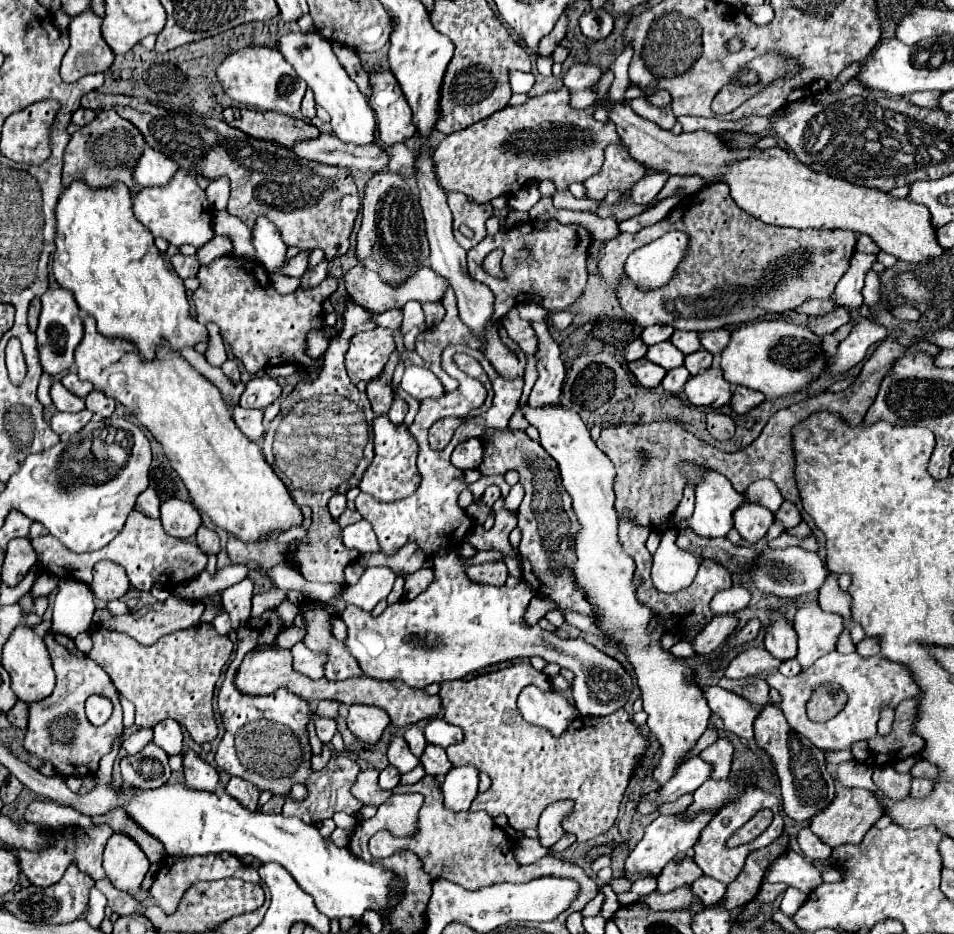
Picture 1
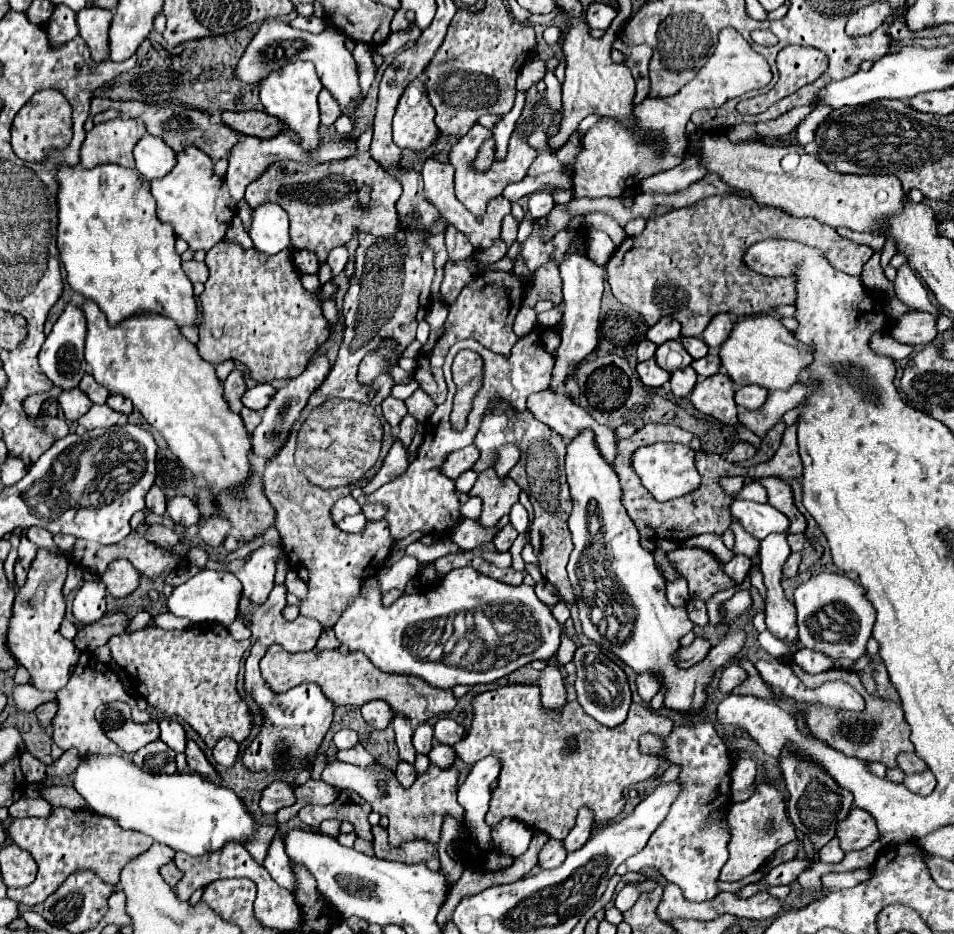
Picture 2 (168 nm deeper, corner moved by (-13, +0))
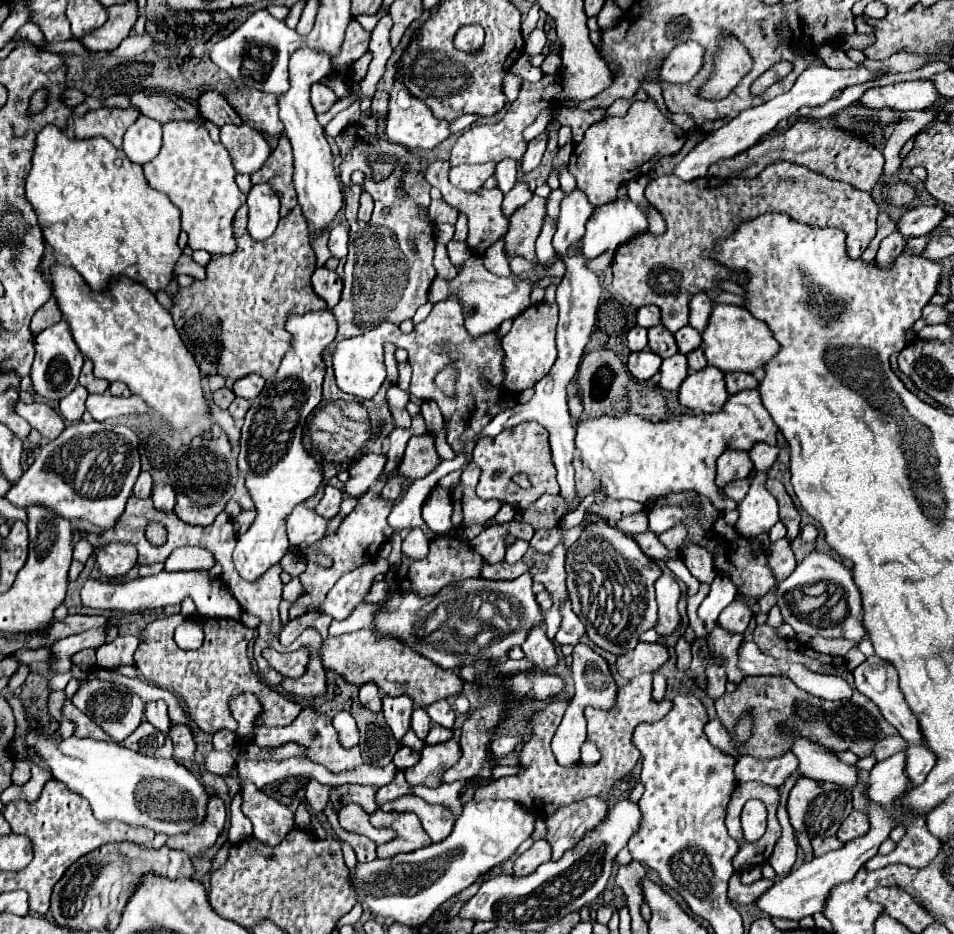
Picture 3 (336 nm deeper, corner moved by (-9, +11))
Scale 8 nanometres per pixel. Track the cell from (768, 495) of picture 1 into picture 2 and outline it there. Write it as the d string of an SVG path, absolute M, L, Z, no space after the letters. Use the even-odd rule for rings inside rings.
M752 482L748 486L742 488L742 492L738 494L738 498L744 498L744 500L754 500L754 502L766 502L768 500L768 492L766 488L760 484L760 482Z

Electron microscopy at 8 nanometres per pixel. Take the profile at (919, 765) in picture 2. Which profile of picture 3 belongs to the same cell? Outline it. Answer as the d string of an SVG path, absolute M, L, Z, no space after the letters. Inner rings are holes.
M896 735L896 737L884 737L882 741L878 741L878 745L874 745L874 757L878 761L882 761L882 759L886 759L886 757L890 757L890 755L894 755L894 753L906 749L906 747L908 747L908 743L902 741L900 735Z

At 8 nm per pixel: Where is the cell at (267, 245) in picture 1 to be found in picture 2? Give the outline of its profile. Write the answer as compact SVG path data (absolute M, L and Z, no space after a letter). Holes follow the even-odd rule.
M262 204L252 214L250 238L256 250L264 254L278 254L290 246L288 216L278 204Z

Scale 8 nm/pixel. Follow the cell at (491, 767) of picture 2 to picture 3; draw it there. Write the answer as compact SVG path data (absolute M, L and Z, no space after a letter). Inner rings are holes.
M522 735L500 737L500 739L494 739L494 741L492 741L490 749L492 749L492 753L494 753L498 759L502 759L502 757L506 757L510 751L514 751L520 743L522 743Z

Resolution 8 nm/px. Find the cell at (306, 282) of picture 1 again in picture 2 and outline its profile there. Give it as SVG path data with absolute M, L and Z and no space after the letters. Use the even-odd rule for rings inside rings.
M344 246L334 248L334 250L330 252L330 256L328 256L326 262L328 262L328 266L332 268L332 274L338 276L338 274L344 270L346 262L348 262L348 252L346 252L346 248L344 248Z

